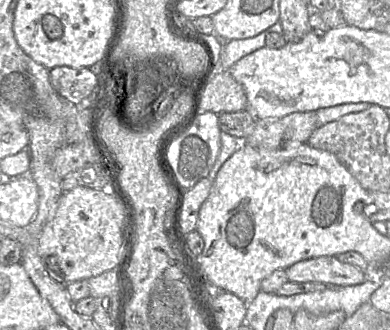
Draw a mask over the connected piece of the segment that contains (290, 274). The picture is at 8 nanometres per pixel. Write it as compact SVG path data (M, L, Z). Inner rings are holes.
M321 256L299 261L285 269L289 281L292 282L319 282L341 286L355 285L366 280L366 273L348 263L343 263L336 256Z

